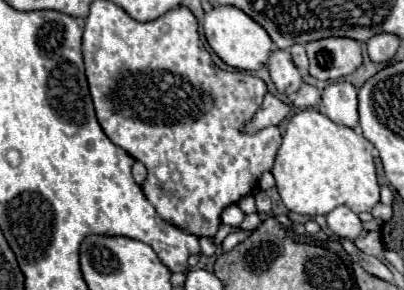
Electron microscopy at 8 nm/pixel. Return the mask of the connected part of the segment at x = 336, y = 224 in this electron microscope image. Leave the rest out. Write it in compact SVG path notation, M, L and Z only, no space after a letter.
M337 206L333 212L327 214L327 228L341 238L355 240L361 234L363 224L359 216L351 212L347 206Z

